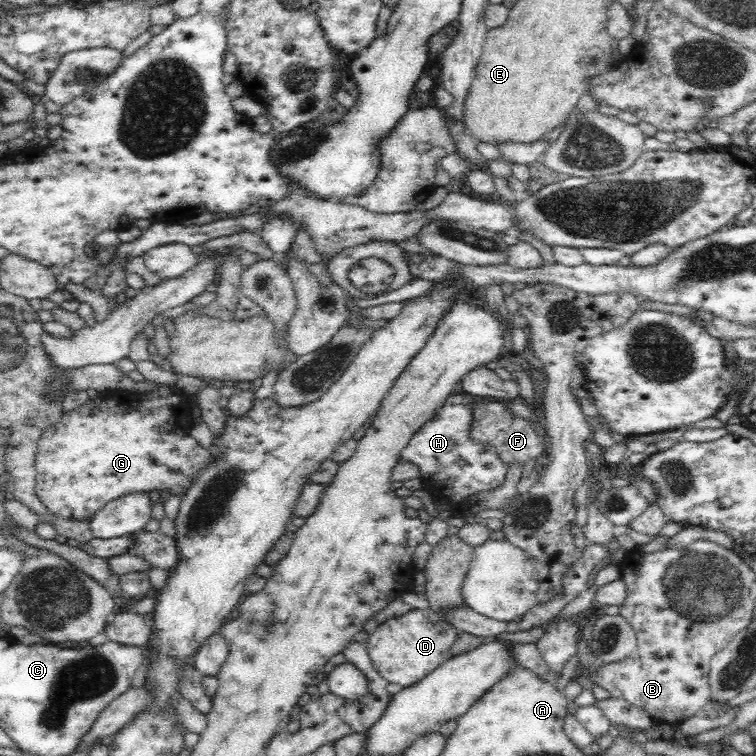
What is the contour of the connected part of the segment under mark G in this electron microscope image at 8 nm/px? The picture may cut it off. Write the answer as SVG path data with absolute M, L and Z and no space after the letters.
M165 383L144 393L101 391L99 397L89 399L79 408L64 411L63 417L44 430L38 441L35 460L38 499L56 517L89 522L112 500L132 492L150 493L158 489L181 496L196 472L212 460L210 450L199 445L189 433L194 404L191 398L182 395L181 390Z

